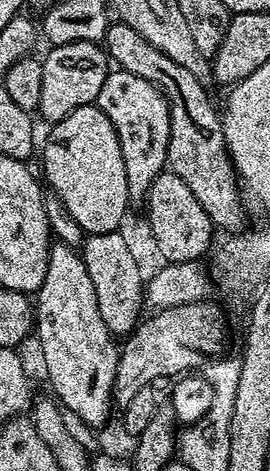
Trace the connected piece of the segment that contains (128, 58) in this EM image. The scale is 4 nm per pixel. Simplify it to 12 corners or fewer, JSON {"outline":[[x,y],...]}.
{"outline":[[123,22],[103,43],[155,82],[170,114],[167,167],[213,225],[239,229],[242,188],[209,89]]}

